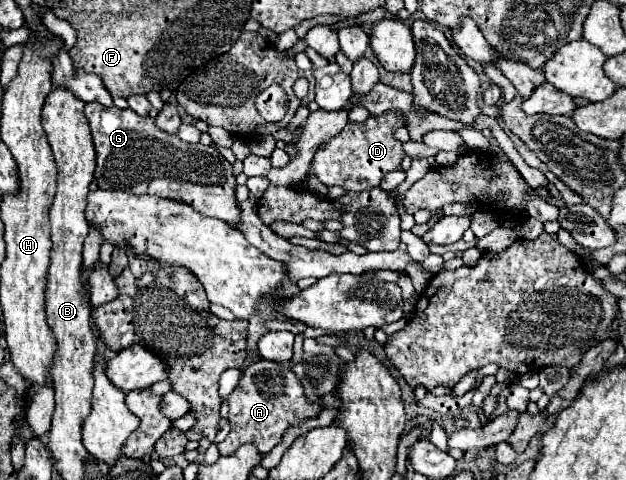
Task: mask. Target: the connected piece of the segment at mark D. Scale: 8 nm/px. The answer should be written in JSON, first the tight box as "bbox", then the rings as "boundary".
{"bbox":[313,109,405,191],"boundary":[[[391,109],[379,117],[369,115],[367,121],[363,123],[353,123],[349,121],[345,129],[333,137],[331,141],[325,141],[315,157],[313,157],[313,171],[321,183],[327,187],[339,185],[347,191],[365,191],[373,189],[381,183],[381,179],[389,173],[399,169],[405,153],[403,153],[403,143],[395,139],[395,129],[403,125],[403,117],[399,117],[399,111]]]}

